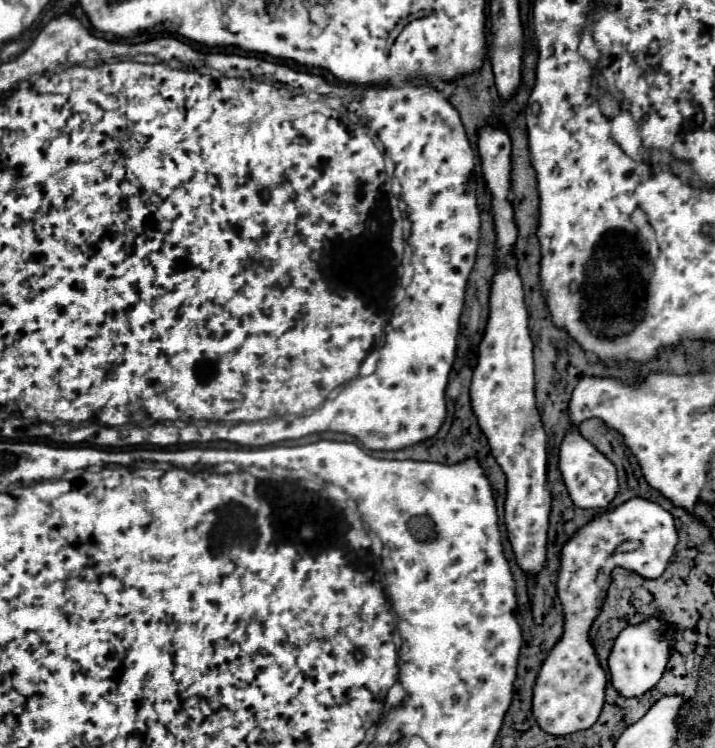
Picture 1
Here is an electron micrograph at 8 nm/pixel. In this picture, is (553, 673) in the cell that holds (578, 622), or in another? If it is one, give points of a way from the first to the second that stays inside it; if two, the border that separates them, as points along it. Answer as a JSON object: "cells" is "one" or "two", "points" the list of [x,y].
{"cells":"one","points":[[553,669]]}

